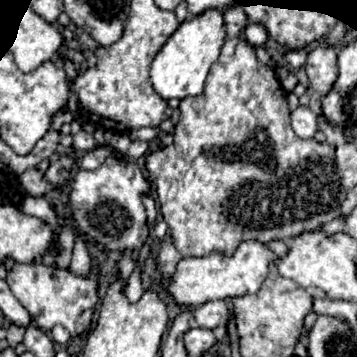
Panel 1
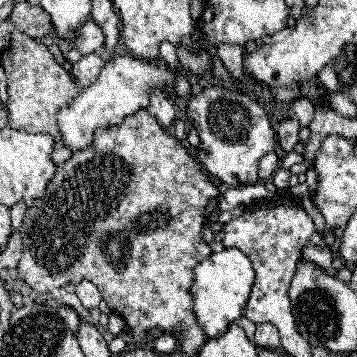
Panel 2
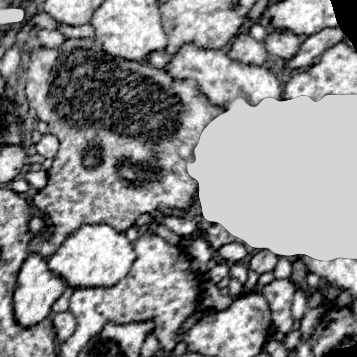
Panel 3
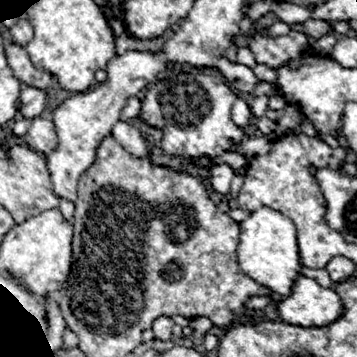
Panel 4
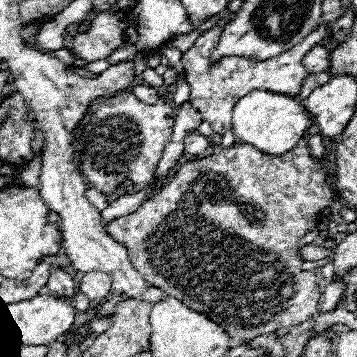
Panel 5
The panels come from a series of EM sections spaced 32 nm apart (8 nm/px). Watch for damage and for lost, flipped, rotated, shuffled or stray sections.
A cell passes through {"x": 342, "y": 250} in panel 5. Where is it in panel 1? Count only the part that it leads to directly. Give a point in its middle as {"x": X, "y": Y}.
{"x": 320, "y": 61}

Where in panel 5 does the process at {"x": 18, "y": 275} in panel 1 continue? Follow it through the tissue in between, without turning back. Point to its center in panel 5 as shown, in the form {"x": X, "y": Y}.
{"x": 11, "y": 133}

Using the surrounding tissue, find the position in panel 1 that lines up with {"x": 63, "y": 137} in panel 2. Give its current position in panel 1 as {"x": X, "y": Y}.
{"x": 263, "y": 263}

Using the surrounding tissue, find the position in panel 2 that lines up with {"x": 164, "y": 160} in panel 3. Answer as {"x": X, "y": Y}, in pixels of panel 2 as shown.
{"x": 156, "y": 187}

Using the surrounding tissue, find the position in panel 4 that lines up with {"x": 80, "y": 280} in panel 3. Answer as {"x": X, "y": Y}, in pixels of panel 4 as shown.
{"x": 296, "y": 261}

